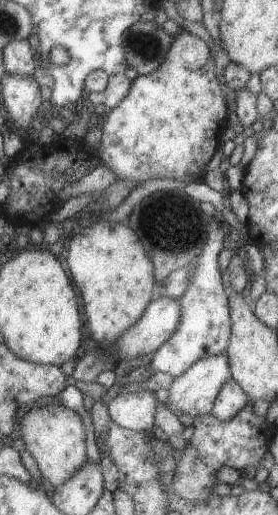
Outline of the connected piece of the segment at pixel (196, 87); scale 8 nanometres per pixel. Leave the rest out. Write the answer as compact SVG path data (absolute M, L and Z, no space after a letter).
M181 30L172 37L167 55L157 69L138 75L119 105L105 112L107 120L102 138L94 147L96 162L105 162L118 175L118 180L179 179L185 175L199 175L199 170L209 163L222 141L222 133L228 123L228 105L209 45L199 36Z

